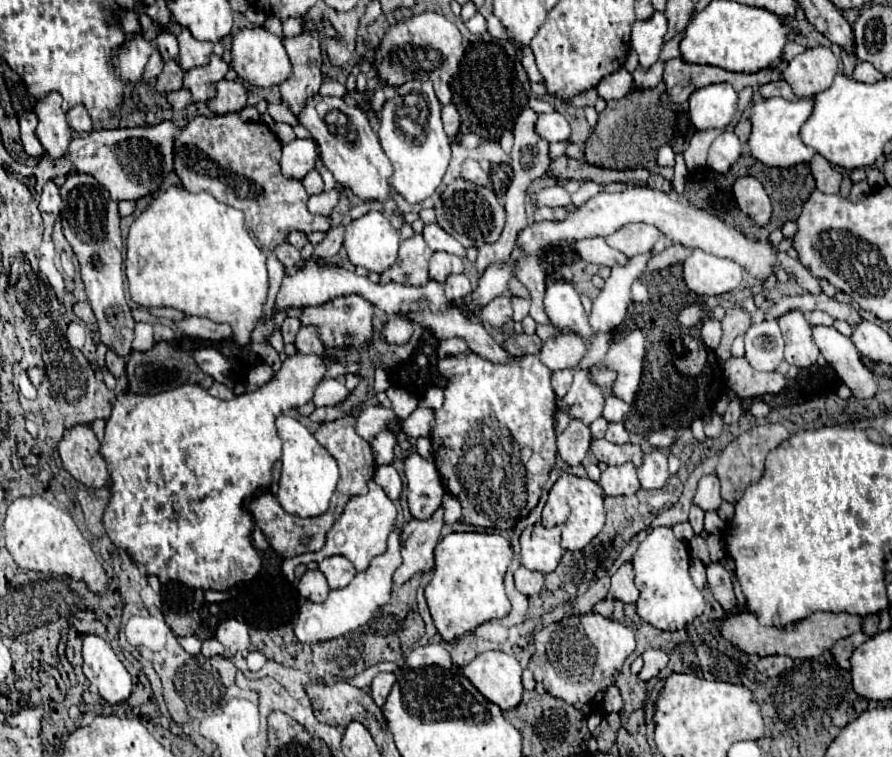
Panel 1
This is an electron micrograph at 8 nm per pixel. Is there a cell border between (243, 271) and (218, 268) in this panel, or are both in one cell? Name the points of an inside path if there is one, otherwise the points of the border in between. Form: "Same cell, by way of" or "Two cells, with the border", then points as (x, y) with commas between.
Same cell, by way of (226, 278)

